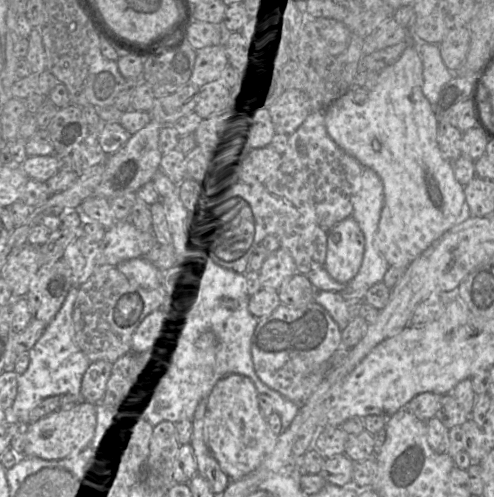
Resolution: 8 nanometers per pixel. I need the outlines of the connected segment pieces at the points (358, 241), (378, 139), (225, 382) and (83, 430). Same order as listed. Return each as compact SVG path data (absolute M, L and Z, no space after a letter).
M347 218L328 232L324 269L338 283L347 284L358 274L365 251L365 238L358 223Z
M408 46L395 63L389 65L378 73L377 83L374 88L368 92L368 99L365 103L356 104L352 100L352 91L353 90L349 90L325 109L323 115L326 130L331 139L342 150L355 157L364 168L374 170L380 177L383 183L384 204L381 211L378 229L374 236L374 247L390 266L407 268L412 261L414 261L433 243L439 240L449 229L464 221L466 218L471 217L465 200L464 186L456 180L451 163L443 157L440 151L437 142L438 120L433 110L433 105L423 94L423 64L417 47Z
M230 374L220 379L206 399L204 436L214 459L231 481L242 479L260 467L276 445L275 436L259 409L259 393L245 376Z
M86 400L73 408L58 409L26 426L25 445L22 456L36 456L43 459L59 459L68 456L95 437L97 413L95 404Z

